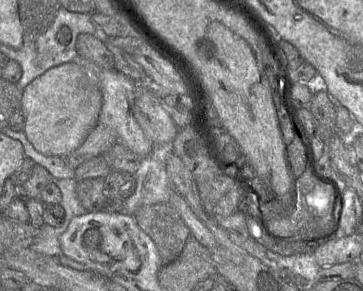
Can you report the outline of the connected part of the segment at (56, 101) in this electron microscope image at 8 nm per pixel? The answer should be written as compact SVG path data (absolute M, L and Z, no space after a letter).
M76 62L54 66L23 89L21 110L25 117L23 132L33 147L46 156L67 157L97 125L102 106L99 84L90 81Z

